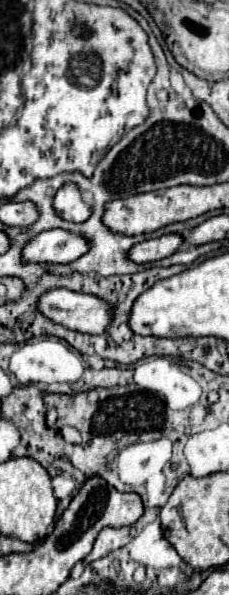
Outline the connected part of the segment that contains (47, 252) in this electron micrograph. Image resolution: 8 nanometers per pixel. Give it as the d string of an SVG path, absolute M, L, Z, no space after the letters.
M50 229L28 241L22 255L32 263L70 263L90 249L86 237L66 229Z

